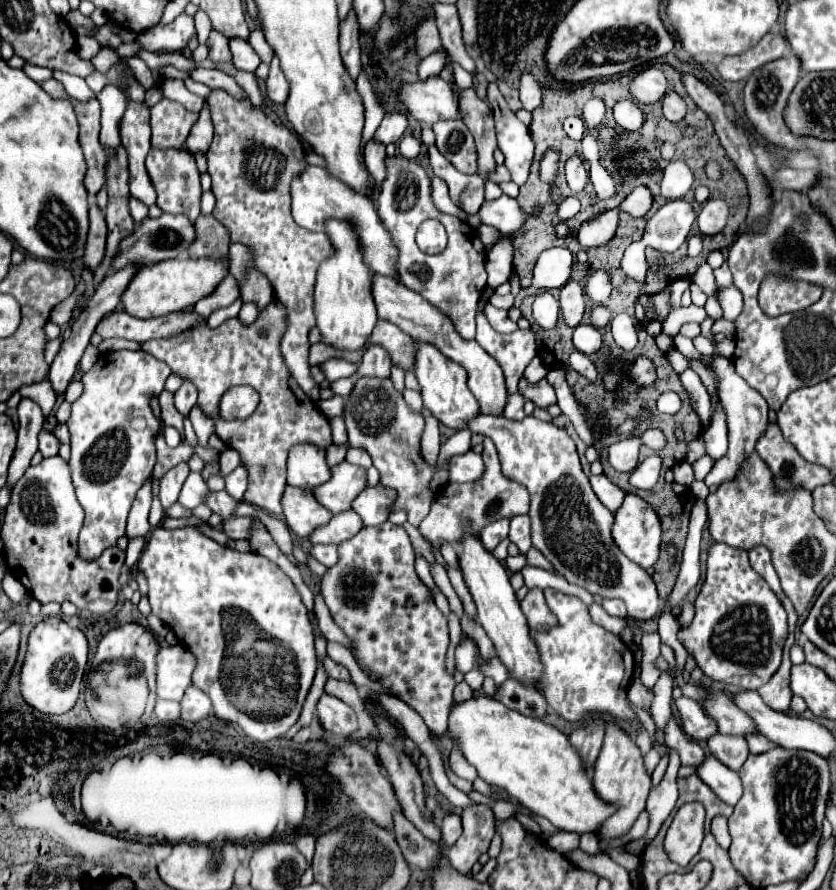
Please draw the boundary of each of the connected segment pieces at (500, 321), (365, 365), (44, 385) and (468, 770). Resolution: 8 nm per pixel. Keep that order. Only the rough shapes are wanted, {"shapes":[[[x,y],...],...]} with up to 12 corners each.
{"shapes":[[[485,306],[489,324],[501,334],[517,330],[505,310]],[[379,344],[363,354],[357,376],[387,378],[391,356]],[[49,380],[19,388],[23,398],[37,402],[43,414],[52,412],[57,398]],[[451,752],[449,762],[459,778],[475,780],[477,772]]]}

